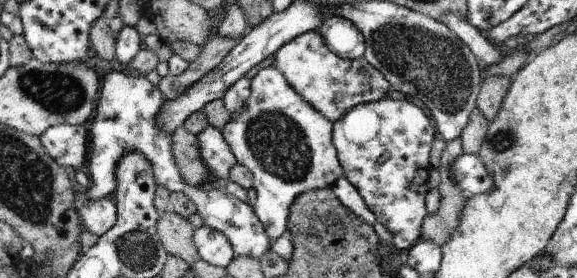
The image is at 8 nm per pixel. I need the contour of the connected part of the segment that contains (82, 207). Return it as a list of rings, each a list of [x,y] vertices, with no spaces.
[[[86,189],[78,191],[76,211],[82,217],[86,231],[100,238],[109,231],[117,221],[117,208],[112,197],[102,197],[92,201],[86,197]]]

